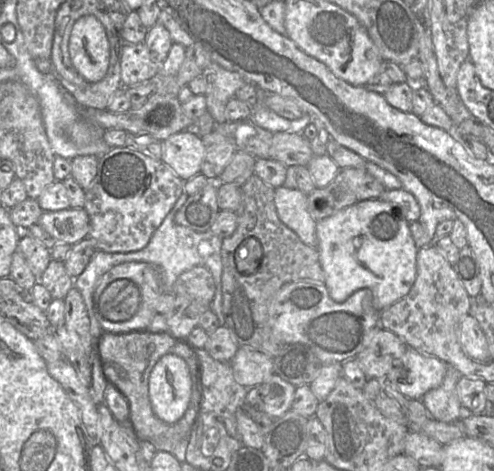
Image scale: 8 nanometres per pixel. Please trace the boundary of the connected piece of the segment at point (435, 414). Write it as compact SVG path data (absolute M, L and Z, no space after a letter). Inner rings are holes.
M448 366L443 382L421 398L432 418L443 422L458 422L475 414L463 407L458 399L456 386L462 376L457 369Z

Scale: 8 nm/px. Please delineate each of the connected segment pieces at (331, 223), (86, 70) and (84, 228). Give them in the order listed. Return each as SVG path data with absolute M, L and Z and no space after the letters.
M379 199L357 203L320 220L316 224L317 250L329 296L337 303L344 302L354 292L368 289L372 293L372 304L379 312L404 298L417 276L416 257L418 248L411 235L409 224L400 210Z
M85 15L76 20L68 51L74 68L87 82L98 82L106 76L110 45L105 27L95 16Z
M84 208L44 211L37 222L57 243L73 245L88 237L89 215Z

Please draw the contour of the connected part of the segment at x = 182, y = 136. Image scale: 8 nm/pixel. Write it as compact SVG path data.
M186 129L161 141L160 160L186 181L200 174L205 156L203 138L195 129Z

